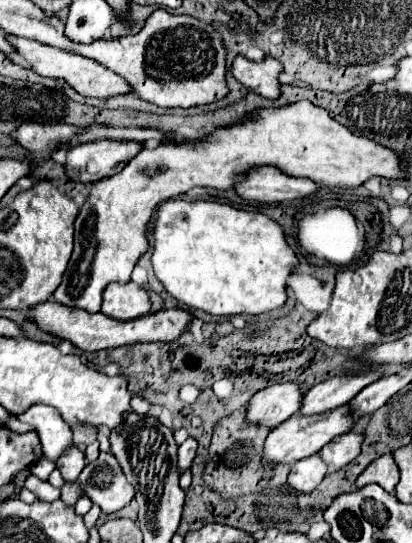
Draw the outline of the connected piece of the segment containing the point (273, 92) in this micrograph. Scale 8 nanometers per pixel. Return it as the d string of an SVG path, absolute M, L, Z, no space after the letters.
M238 55L232 65L234 77L250 91L266 97L266 99L278 99L280 97L280 81L278 75L282 73L282 63L266 57L262 63L248 61L246 57Z

